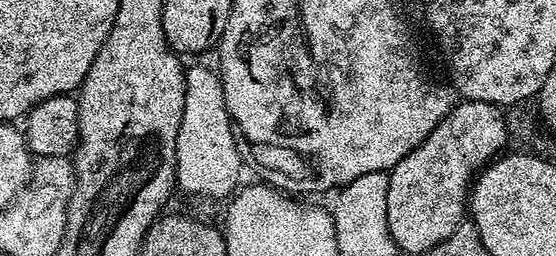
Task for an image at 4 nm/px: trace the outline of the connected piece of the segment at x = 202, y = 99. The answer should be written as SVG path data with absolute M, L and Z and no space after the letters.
M201 64L186 67L183 122L179 122L179 138L175 138L176 187L209 200L232 197L242 183L243 152L237 149L237 144L239 137L229 117L227 98L223 98L220 75Z

